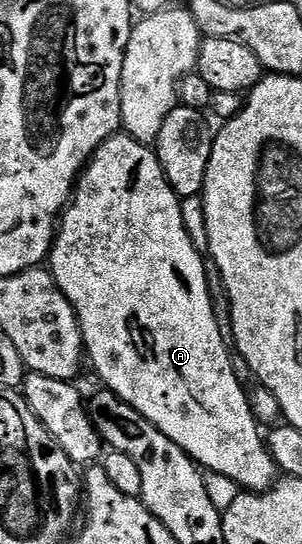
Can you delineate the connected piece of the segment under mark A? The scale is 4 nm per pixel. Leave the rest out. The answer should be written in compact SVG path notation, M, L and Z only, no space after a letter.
M118 135L104 141L93 152L93 158L85 166L85 172L78 177L72 198L59 218L57 235L53 238L53 249L47 258L47 268L53 275L57 290L65 296L65 300L69 302L69 308L73 310L73 316L77 318L88 364L93 364L94 371L101 376L101 381L105 384L102 386L121 401L126 401L145 421L151 422L156 429L163 431L163 435L167 435L171 443L178 445L190 459L196 461L202 470L210 474L218 473L219 476L241 485L237 487L245 491L268 489L274 481L278 480L279 470L272 455L267 452L263 433L257 430L257 421L253 418L249 397L245 394L244 387L237 382L237 373L233 370L234 358L231 356L226 334L225 337L221 334L221 329L213 318L213 301L209 298L209 285L205 282L206 262L203 257L201 262L201 257L202 254L193 246L187 235L181 214L181 201L167 183L156 152L150 146L140 145L133 137Z

